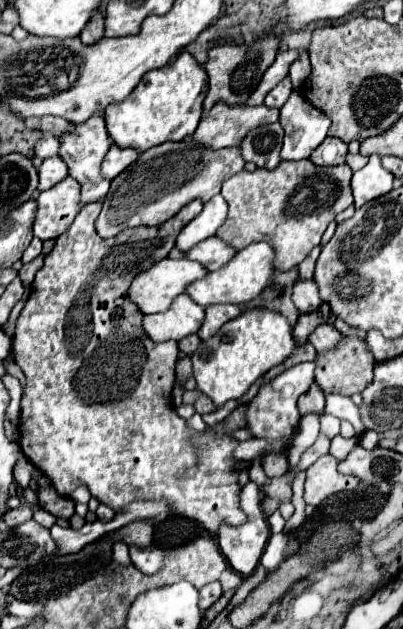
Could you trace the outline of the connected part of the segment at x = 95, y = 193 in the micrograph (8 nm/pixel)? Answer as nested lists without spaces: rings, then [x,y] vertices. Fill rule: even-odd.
[[[92,116],[90,120],[86,120],[82,126],[78,126],[78,132],[70,134],[70,136],[62,136],[62,146],[60,146],[60,156],[62,160],[66,160],[68,164],[68,172],[74,180],[80,182],[82,186],[82,198],[80,198],[80,204],[86,206],[90,202],[96,202],[96,200],[102,200],[110,188],[110,182],[102,178],[100,174],[100,164],[106,156],[106,152],[110,150],[110,136],[106,132],[106,126],[104,126],[104,120],[102,116]]]

